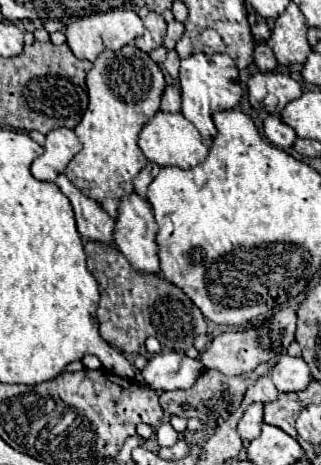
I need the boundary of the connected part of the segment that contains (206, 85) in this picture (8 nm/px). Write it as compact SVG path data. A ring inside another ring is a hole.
M190 55L180 65L180 87L182 87L182 115L196 125L204 139L216 137L216 127L212 115L218 111L232 109L242 99L242 85L238 77L238 67L230 55Z

